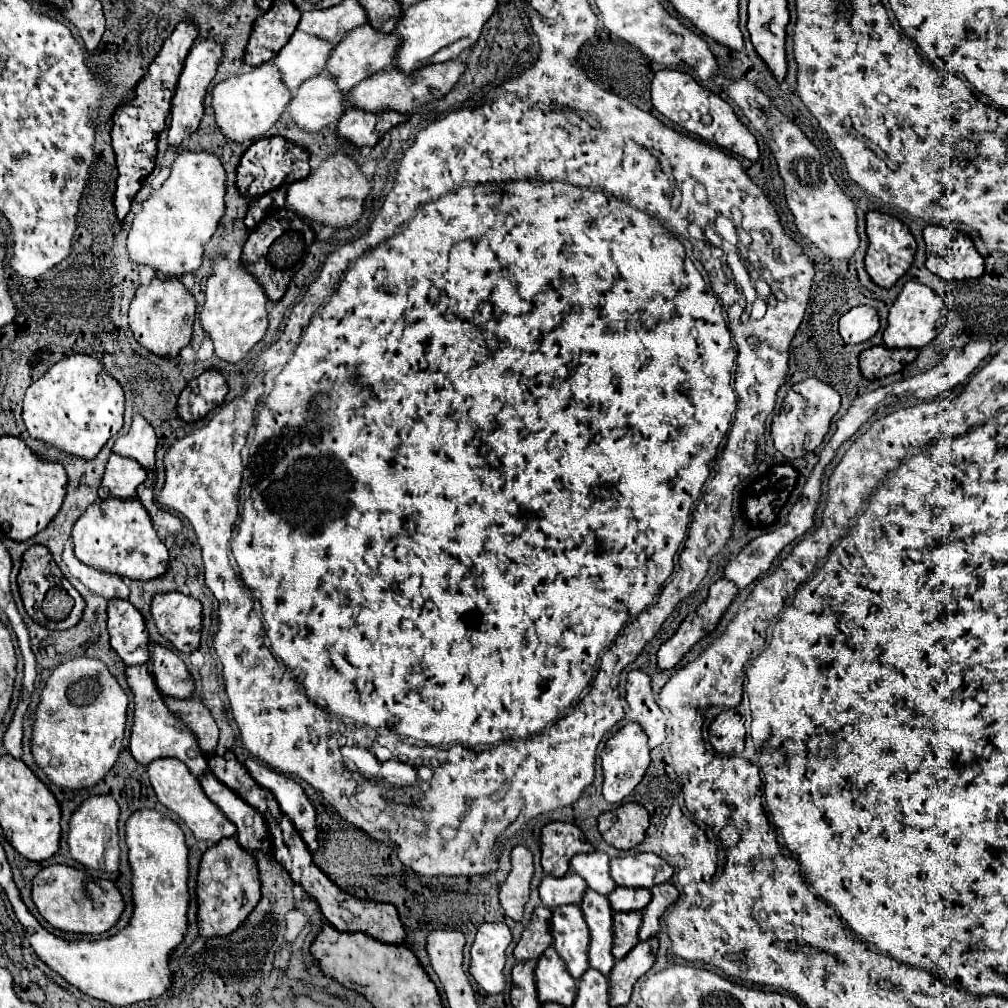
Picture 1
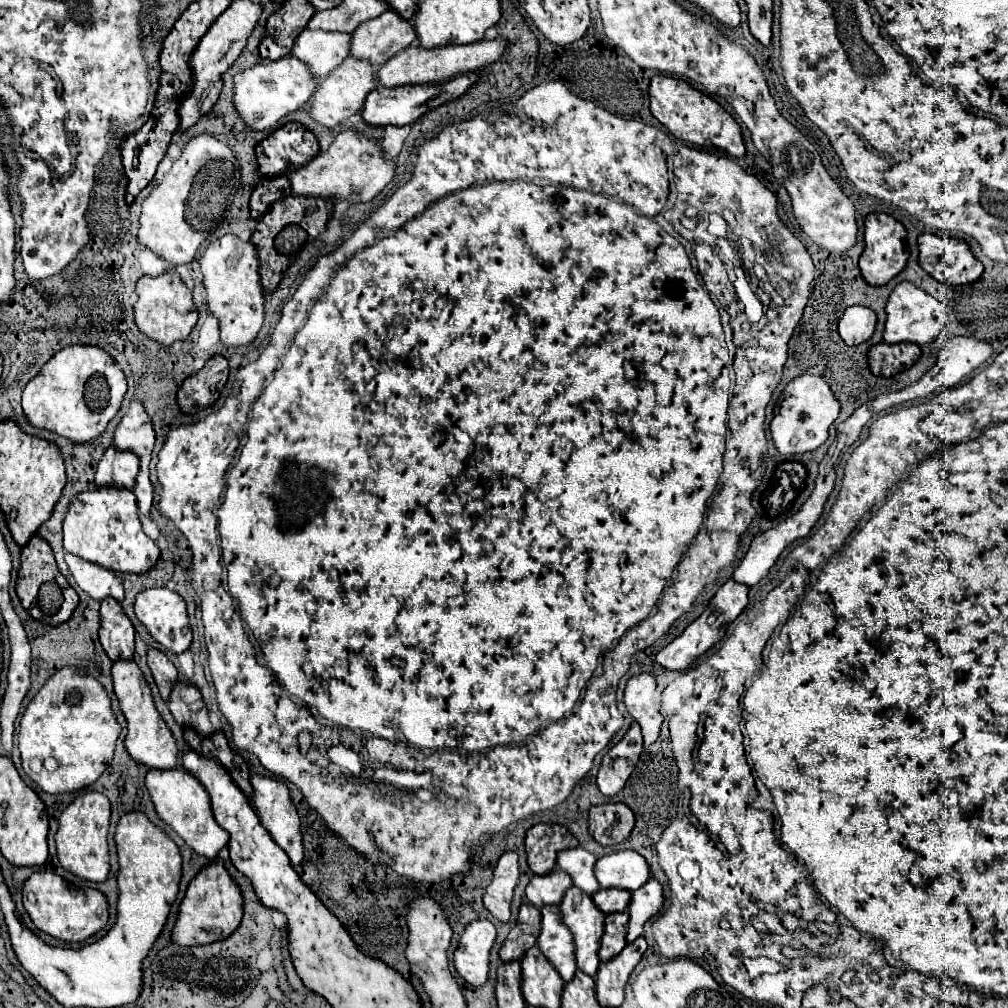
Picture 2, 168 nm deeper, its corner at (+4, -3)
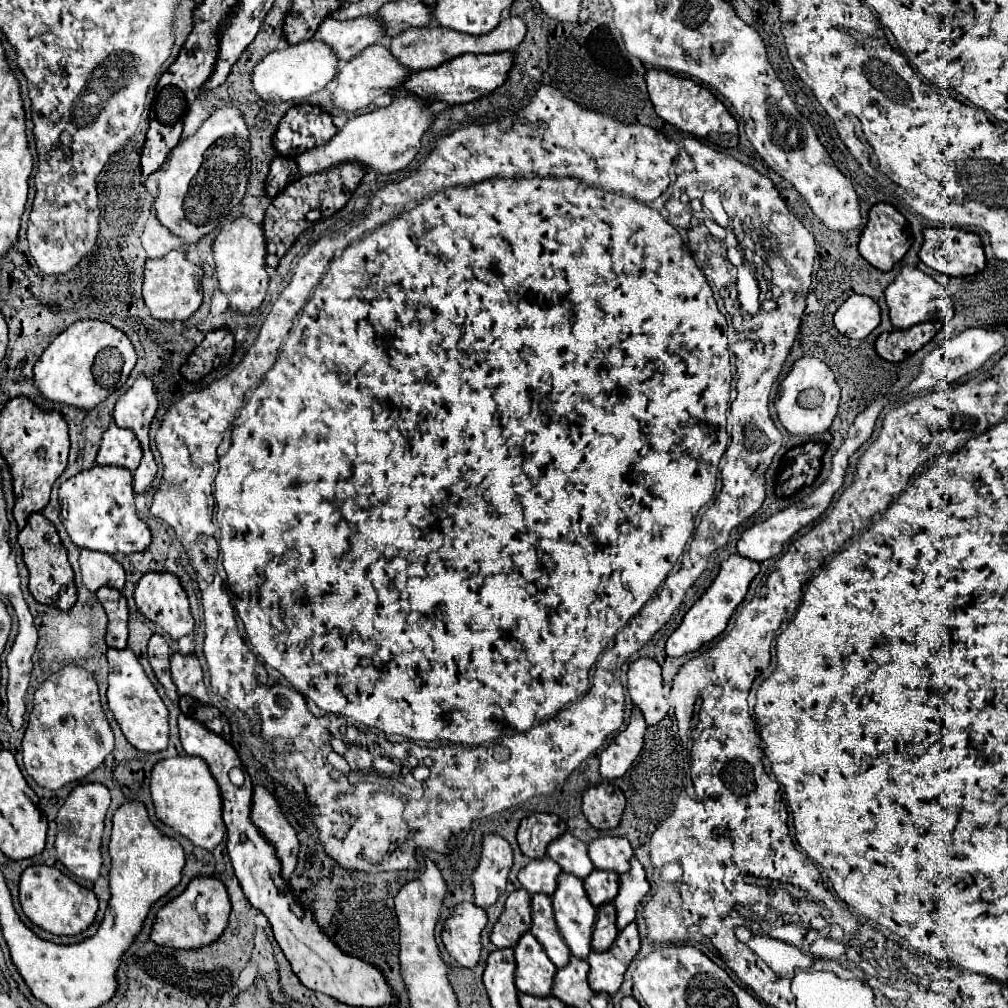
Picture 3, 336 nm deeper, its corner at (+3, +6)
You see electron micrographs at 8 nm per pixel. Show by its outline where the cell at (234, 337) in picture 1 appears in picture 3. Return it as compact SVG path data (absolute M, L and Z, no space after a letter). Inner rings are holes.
M241 217L235 219L227 229L221 229L213 241L213 261L219 289L227 295L229 307L241 315L251 315L263 303L269 285L265 269L265 237L261 225Z

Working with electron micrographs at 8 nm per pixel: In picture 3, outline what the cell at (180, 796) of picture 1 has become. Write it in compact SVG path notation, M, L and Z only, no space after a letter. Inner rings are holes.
M181 755L159 761L151 771L151 797L157 819L179 831L193 845L213 851L223 841L227 827L221 819L221 793L203 759Z

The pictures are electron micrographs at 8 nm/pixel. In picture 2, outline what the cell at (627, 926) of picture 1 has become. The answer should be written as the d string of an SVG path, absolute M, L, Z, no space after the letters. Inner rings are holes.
M614 912L608 914L604 920L604 936L600 942L598 956L602 962L618 956L622 948L626 946L626 912Z

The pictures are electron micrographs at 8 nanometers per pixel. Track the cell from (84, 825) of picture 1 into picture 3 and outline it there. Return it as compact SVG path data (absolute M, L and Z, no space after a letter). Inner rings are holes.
M101 783L77 785L57 815L57 841L55 849L59 861L77 877L95 881L101 873L101 837L103 837L103 819L109 809L109 789Z

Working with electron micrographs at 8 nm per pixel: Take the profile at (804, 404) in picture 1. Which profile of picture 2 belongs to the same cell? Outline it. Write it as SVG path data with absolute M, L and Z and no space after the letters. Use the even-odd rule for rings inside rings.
M802 374L794 378L782 392L780 410L770 424L772 440L778 452L780 454L802 454L802 452L816 450L820 444L826 442L828 428L838 418L838 412L840 412L840 404L824 378L812 376L812 374Z

